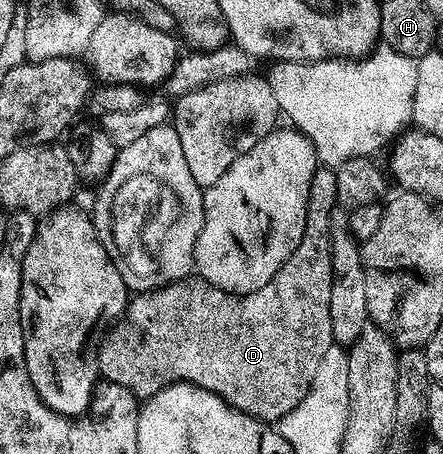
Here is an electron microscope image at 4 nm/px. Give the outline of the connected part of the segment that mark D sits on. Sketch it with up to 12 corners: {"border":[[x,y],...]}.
{"border":[[336,169],[250,294],[190,276],[133,298],[101,378],[210,390],[262,423],[298,406],[331,332]]}

